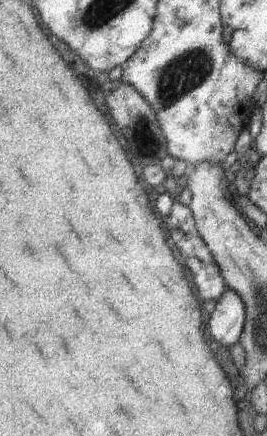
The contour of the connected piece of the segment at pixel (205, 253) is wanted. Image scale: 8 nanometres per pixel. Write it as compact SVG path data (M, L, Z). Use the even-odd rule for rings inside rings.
M168 173L163 181L166 192L174 197L174 206L171 215L168 216L166 221L167 229L170 232L170 237L176 250L183 255L183 263L193 273L194 285L197 287L203 301L206 299L214 299L217 301L223 295L223 292L226 292L228 285L223 277L220 265L215 261L207 242L201 237L195 217L193 217L193 210L190 206L183 205L181 199L179 199L181 185L177 183L177 179Z

